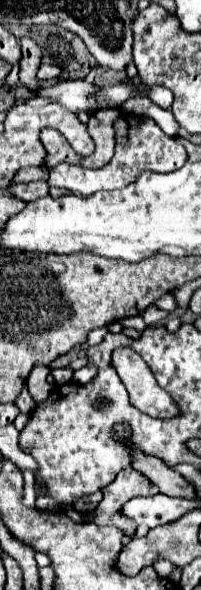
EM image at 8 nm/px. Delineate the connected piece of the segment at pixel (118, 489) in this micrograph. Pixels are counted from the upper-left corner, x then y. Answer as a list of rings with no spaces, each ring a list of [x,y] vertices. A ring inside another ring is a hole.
[[[128,466],[128,470],[122,470],[110,482],[110,486],[103,489],[102,502],[98,504],[96,510],[90,512],[88,522],[116,526],[116,528],[124,530],[124,534],[128,538],[134,538],[136,524],[122,514],[122,506],[136,496],[152,496],[158,492],[160,490],[156,490],[156,486],[152,482],[148,482],[148,478],[144,478],[140,472],[136,472],[134,468]]]

